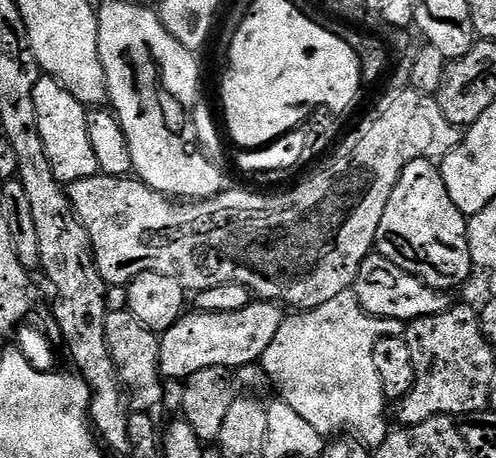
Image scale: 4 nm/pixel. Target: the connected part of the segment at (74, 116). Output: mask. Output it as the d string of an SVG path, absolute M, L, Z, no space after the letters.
M47 75L41 76L38 87L34 87L34 111L38 111L38 131L42 134L42 143L46 146L46 155L50 159L50 167L54 167L57 181L71 183L100 173L98 155L94 155L94 147L90 147L89 110L82 103L78 103L78 99L74 99L74 95L70 95L70 91L62 87L62 83Z

